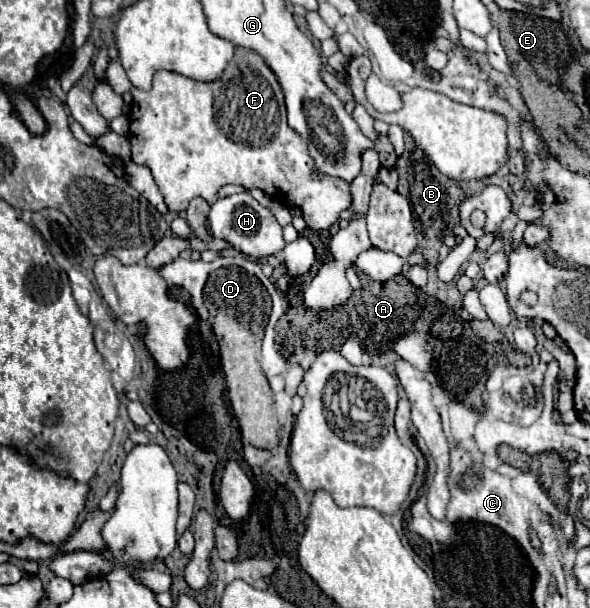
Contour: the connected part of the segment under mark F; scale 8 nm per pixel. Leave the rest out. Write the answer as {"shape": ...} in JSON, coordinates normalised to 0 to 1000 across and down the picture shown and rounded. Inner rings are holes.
{"shape":[[[403,77],[383,117],[376,120],[376,127],[366,133],[353,133],[353,137],[329,133],[305,120],[275,113],[275,117],[264,117],[264,137],[258,140],[258,146],[241,150],[220,140],[214,120],[207,120],[203,100],[193,100],[183,107],[180,130],[197,153],[207,156],[217,150],[227,160],[224,176],[220,176],[224,199],[220,199],[220,219],[217,219],[220,238],[224,238],[224,265],[231,271],[247,271],[258,281],[261,298],[292,350],[315,347],[319,334],[329,324],[342,324],[353,331],[353,337],[363,337],[369,311],[383,301],[403,301],[417,311],[434,308],[434,311],[444,311],[458,324],[478,327],[481,337],[488,340],[508,340],[515,350],[519,370],[536,380],[559,377],[573,363],[576,350],[593,340],[597,321],[583,294],[563,291],[556,285],[532,291],[536,275],[532,275],[532,262],[522,252],[515,225],[508,225],[492,206],[485,209],[485,169],[481,169],[478,143],[464,117],[427,81]],[[461,196],[478,196],[468,222],[461,219]]]}

